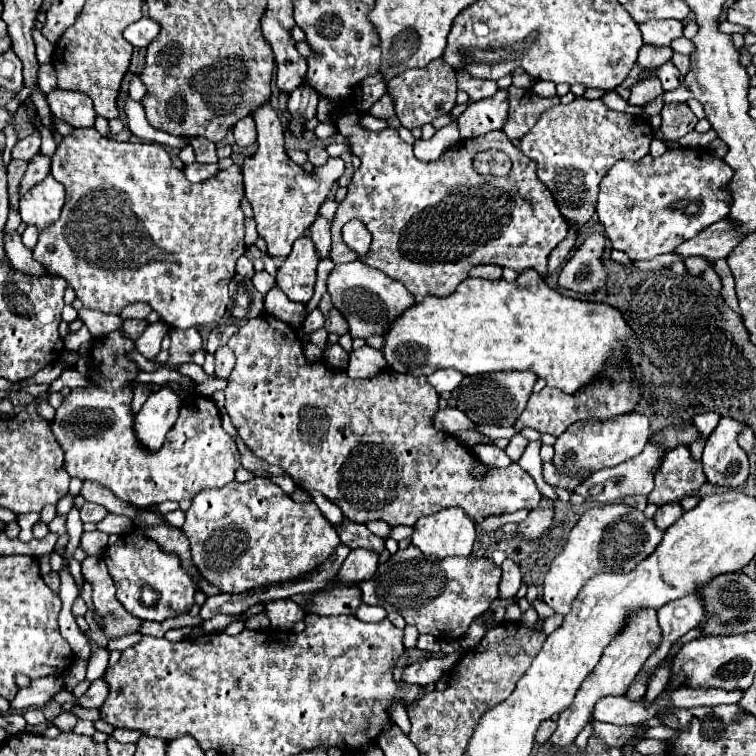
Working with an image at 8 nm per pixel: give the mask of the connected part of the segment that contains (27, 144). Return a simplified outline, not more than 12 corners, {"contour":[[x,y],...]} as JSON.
{"contour":[[40,134],[16,142],[14,160],[30,162],[40,152]]}

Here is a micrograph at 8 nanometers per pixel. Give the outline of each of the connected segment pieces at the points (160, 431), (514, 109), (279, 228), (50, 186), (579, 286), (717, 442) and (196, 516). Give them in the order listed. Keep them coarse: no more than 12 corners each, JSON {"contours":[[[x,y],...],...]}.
{"contours":[[[150,394],[134,420],[138,444],[158,452],[178,418],[180,396]],[[510,86],[504,132],[518,142],[542,112],[560,102],[532,88]],[[270,102],[252,112],[258,150],[244,194],[270,256],[316,220],[342,158],[304,172]],[[46,176],[20,196],[26,224],[46,228],[60,216],[64,186]],[[588,236],[564,264],[558,288],[592,294],[604,288],[606,238]],[[722,418],[706,440],[704,476],[738,488],[750,474],[736,444],[744,424]],[[266,478],[198,492],[182,532],[230,594],[296,580],[340,544]]]}

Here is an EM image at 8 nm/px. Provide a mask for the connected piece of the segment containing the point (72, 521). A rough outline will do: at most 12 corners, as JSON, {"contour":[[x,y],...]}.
{"contour":[[74,506],[68,513],[70,544],[66,546],[74,554],[80,544],[82,530],[79,509]]}

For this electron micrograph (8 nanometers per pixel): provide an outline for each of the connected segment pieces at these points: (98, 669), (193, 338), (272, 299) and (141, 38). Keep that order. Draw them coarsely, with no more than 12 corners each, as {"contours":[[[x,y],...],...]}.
{"contours":[[[90,637],[92,653],[86,680],[92,682],[104,675],[110,653],[99,648]],[[196,328],[170,330],[166,368],[192,362],[202,350]],[[278,286],[264,296],[266,314],[300,328],[306,304],[292,302]],[[148,16],[122,34],[134,48],[146,48],[160,32]]]}

